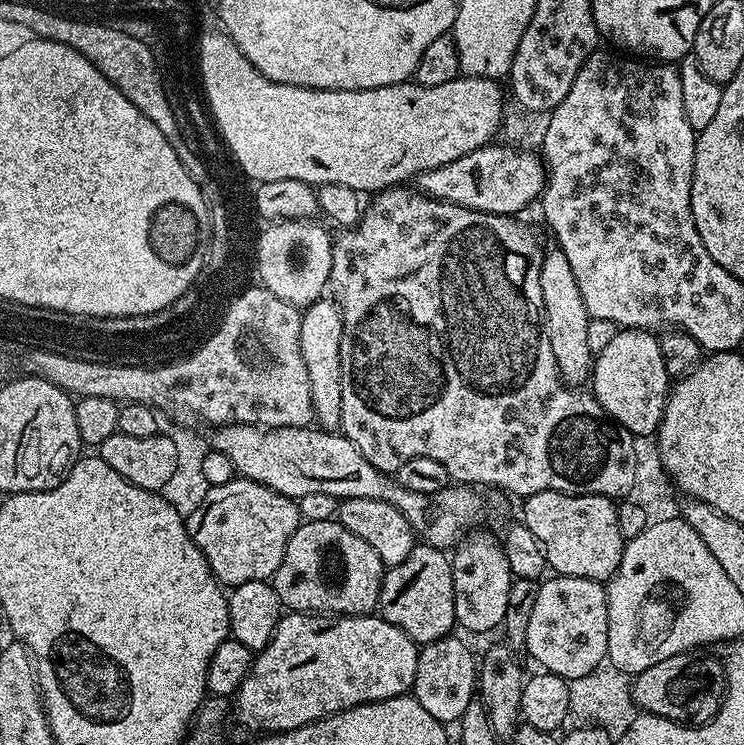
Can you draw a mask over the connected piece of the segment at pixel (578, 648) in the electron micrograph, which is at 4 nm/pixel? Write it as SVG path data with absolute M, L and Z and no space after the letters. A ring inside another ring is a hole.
M553 575L553 580L548 580L545 584L541 583L536 590L534 598L534 608L530 610L529 621L526 622L526 638L524 639L524 648L534 659L540 663L539 667L546 672L552 672L556 676L561 676L566 681L572 681L576 678L582 678L584 675L590 675L597 671L596 667L601 663L605 663L608 655L608 593L605 585L598 580L587 580L580 577L568 577L561 575Z

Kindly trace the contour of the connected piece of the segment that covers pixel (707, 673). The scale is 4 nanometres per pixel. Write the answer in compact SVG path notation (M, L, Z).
M685 654L666 658L666 662L657 662L650 666L650 670L642 670L635 673L633 684L630 684L631 698L641 713L650 716L661 716L667 720L673 720L676 724L695 726L706 724L718 714L720 703L724 700L724 666L719 659L712 656L700 656L704 654Z

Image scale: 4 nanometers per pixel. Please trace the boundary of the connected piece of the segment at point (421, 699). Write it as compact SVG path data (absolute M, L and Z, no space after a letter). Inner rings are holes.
M449 634L423 645L416 653L416 673L410 689L411 695L430 714L430 718L445 726L455 725L464 717L466 706L474 703L474 693L478 688L478 660L472 652L456 637Z

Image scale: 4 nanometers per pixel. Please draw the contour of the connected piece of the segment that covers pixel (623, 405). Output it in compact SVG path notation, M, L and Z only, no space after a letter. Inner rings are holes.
M636 328L613 333L595 353L590 373L591 395L604 409L604 415L615 421L625 433L636 438L651 437L660 427L670 391L670 377L660 340L653 333Z

